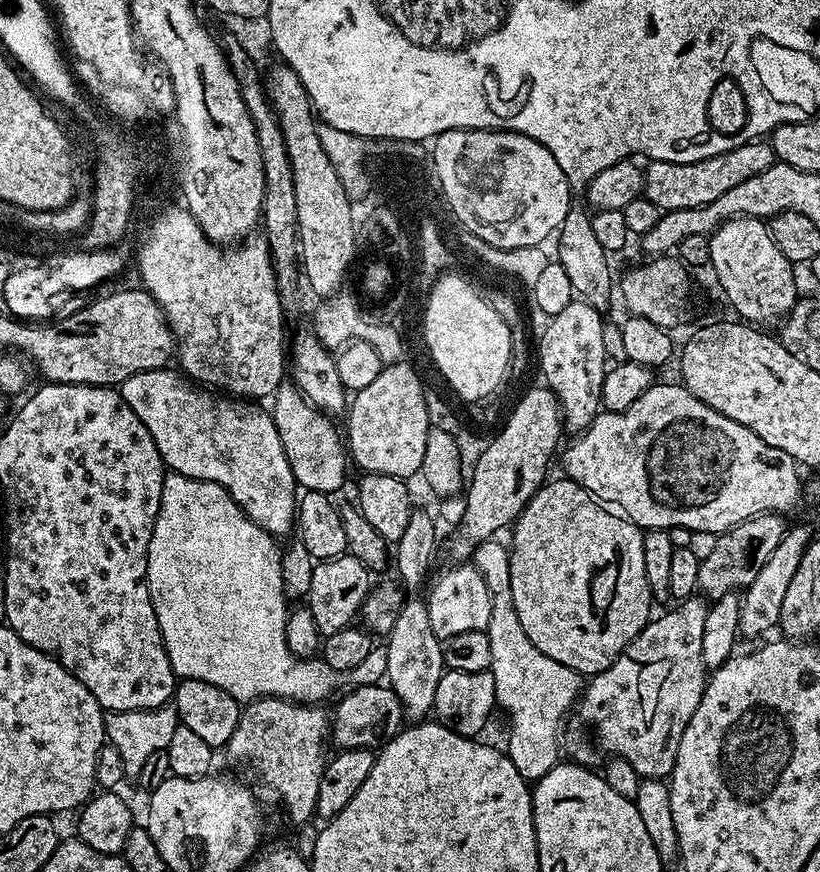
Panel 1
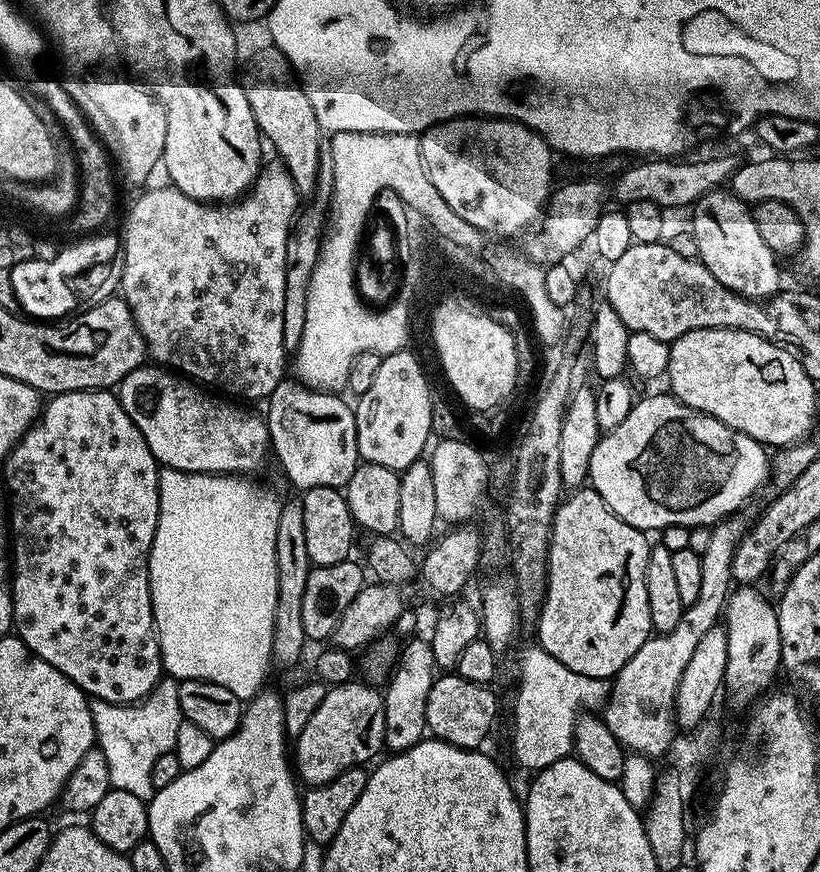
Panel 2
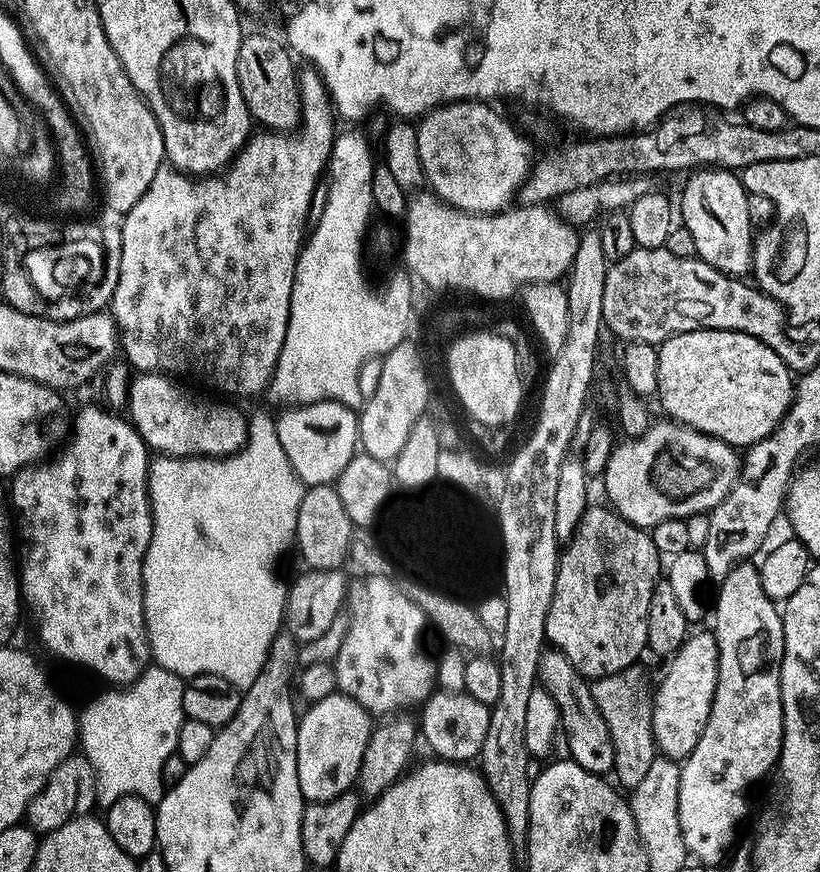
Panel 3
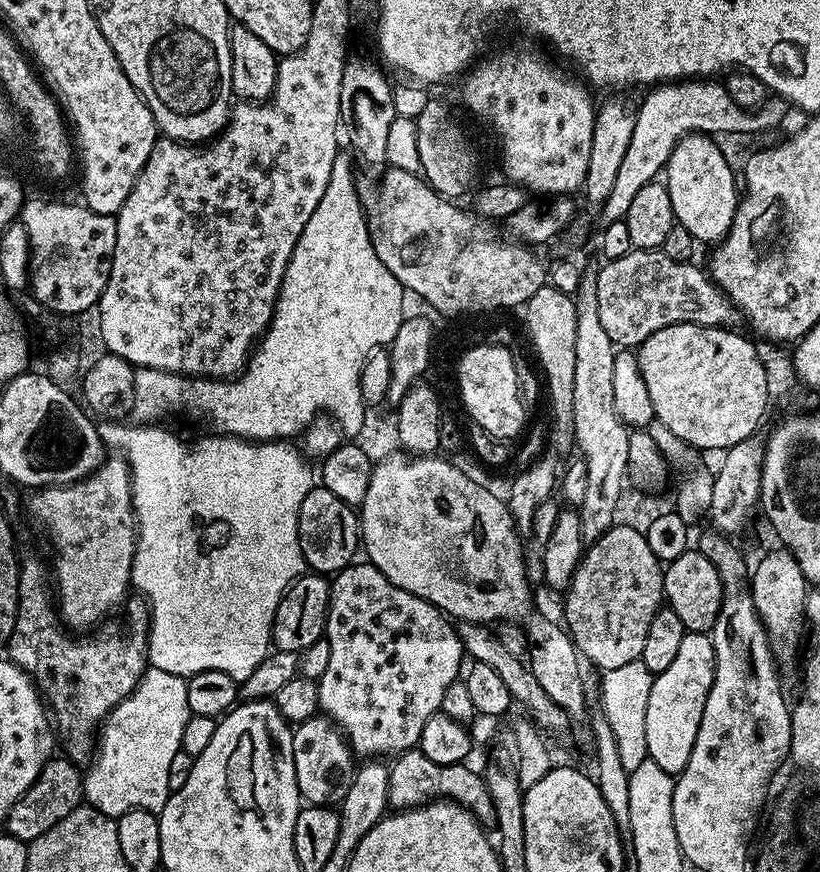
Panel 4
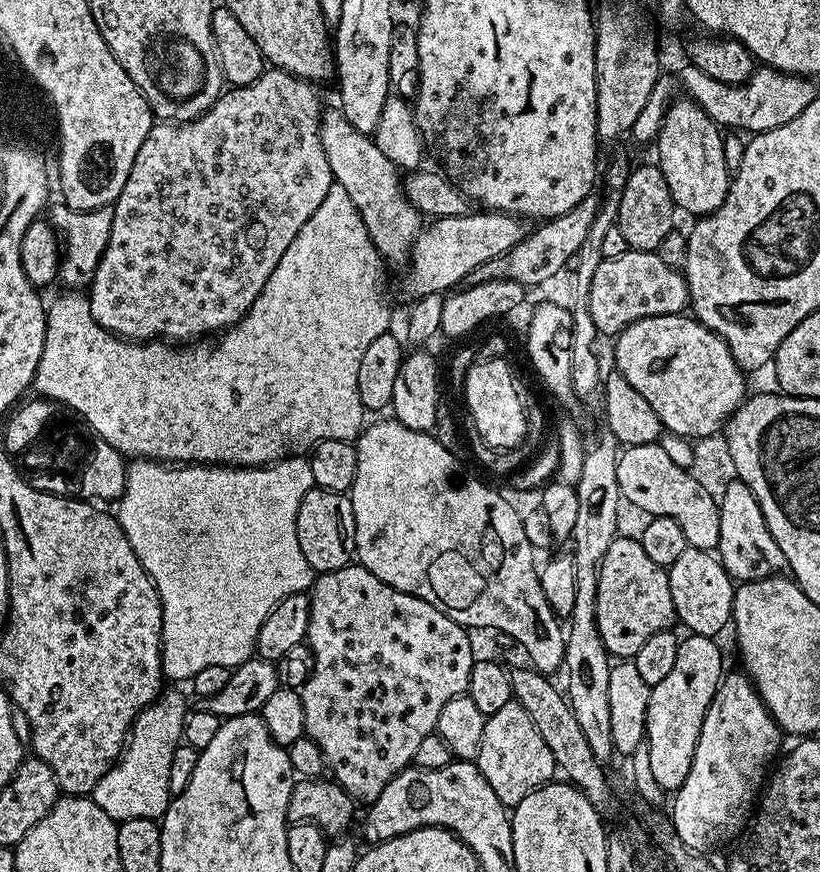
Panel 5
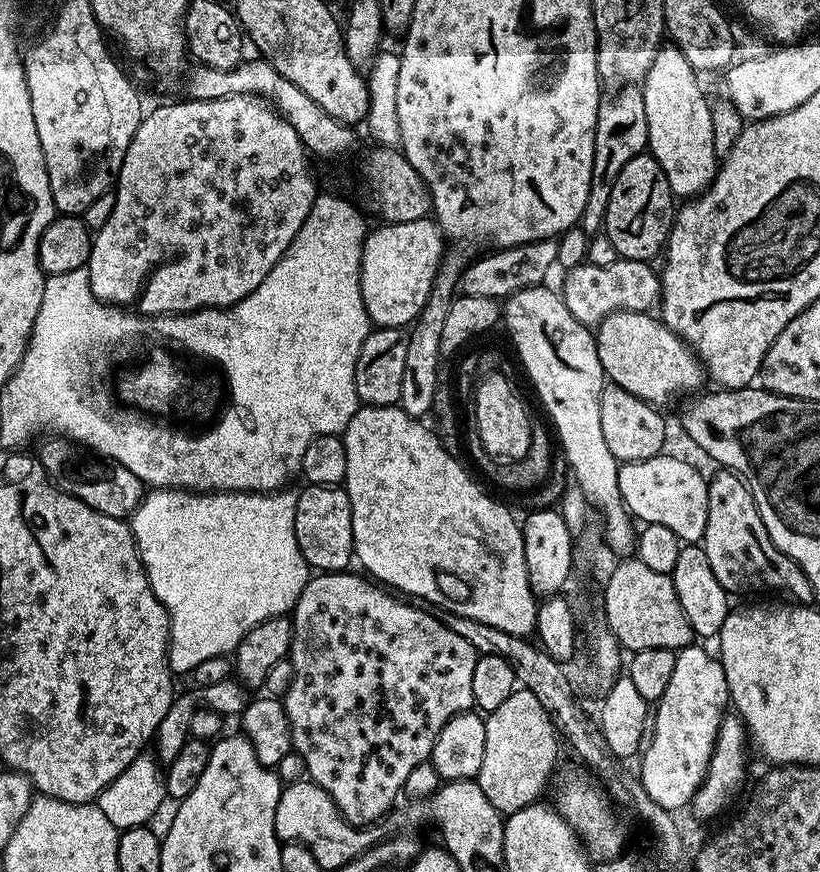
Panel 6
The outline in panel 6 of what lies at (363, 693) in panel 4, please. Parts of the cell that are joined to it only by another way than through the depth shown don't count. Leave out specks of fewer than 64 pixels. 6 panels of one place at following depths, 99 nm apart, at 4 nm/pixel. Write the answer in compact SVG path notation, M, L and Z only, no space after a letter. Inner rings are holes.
M352 570L320 572L313 575L309 579L308 585L302 590L296 607L290 613L292 681L289 682L284 696L282 695L282 703L286 710L286 718L292 727L292 751L297 752L306 762L307 779L322 786L330 794L330 798L334 798L338 810L352 824L367 826L383 821L384 817L393 811L394 805L397 803L395 800L401 799L404 783L410 775L410 770L431 757L434 742L438 738L442 726L446 726L446 722L450 722L450 718L454 718L454 714L473 711L474 666L478 653L474 646L470 646L470 642L466 642L466 638L462 638L462 634L454 634L454 630L450 630L447 622L443 619L439 620L436 616L431 616L427 612L427 610L429 611L427 607L405 602L399 595L385 590L379 583L373 582L363 575L360 576L355 576Z

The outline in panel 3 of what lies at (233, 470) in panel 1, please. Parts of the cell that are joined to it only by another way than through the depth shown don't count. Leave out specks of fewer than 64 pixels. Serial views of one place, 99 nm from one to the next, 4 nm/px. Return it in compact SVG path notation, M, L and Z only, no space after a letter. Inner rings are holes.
M139 373L130 383L128 416L149 449L168 456L228 456L239 450L248 437L247 417L227 401L197 397L179 384L165 373Z

